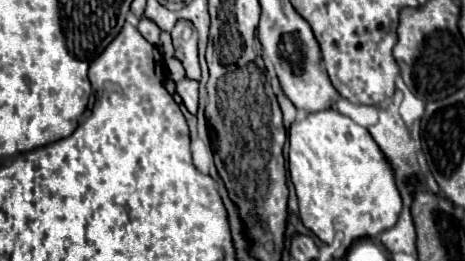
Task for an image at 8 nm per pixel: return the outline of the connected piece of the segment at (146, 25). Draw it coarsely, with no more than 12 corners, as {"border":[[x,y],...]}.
{"border":[[140,18],[138,32],[152,44],[158,44],[160,28],[154,20]]}

